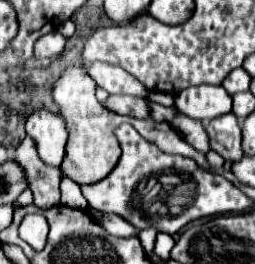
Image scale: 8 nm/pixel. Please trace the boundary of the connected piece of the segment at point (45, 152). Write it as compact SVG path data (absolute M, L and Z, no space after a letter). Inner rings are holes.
M46 108L34 110L26 120L26 132L36 140L40 158L50 166L60 166L64 158L64 146L68 130L64 118Z

